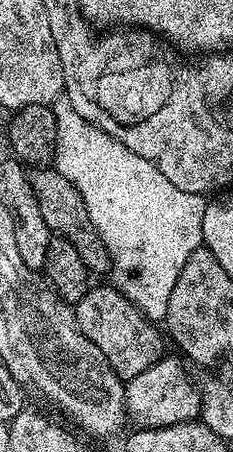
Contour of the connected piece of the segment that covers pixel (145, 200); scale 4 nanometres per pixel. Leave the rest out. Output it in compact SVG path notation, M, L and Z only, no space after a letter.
M65 101L53 104L56 117L56 153L53 168L59 171L76 189L80 189L80 197L84 197L84 205L88 209L88 217L92 217L92 225L96 225L96 233L104 241L110 254L112 283L128 301L132 301L151 319L165 320L168 313L168 297L172 297L172 285L176 285L176 277L180 277L180 269L184 269L184 261L194 251L203 246L202 230L204 229L204 213L207 200L196 193L184 193L184 189L176 189L152 161L144 161L132 149L128 149L120 141L104 133L96 125L84 121L80 113Z

